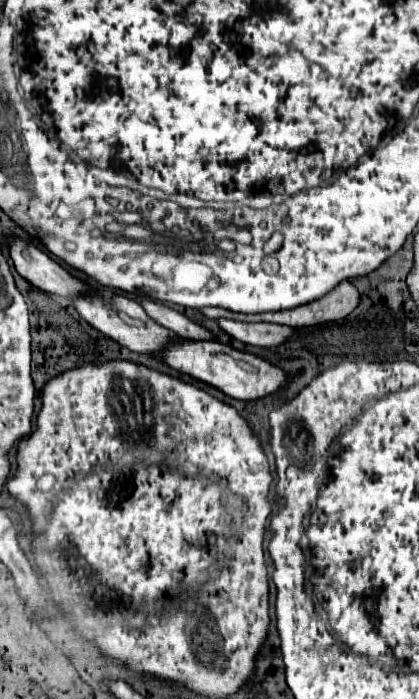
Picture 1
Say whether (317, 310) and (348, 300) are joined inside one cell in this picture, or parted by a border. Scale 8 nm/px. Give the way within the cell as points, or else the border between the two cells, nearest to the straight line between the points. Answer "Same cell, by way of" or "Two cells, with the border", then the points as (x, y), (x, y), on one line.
Same cell, by way of (333, 307)

